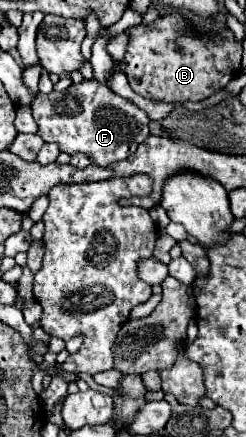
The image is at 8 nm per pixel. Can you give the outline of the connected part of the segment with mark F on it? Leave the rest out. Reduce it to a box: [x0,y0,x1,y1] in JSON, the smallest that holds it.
[30,81,150,165]

